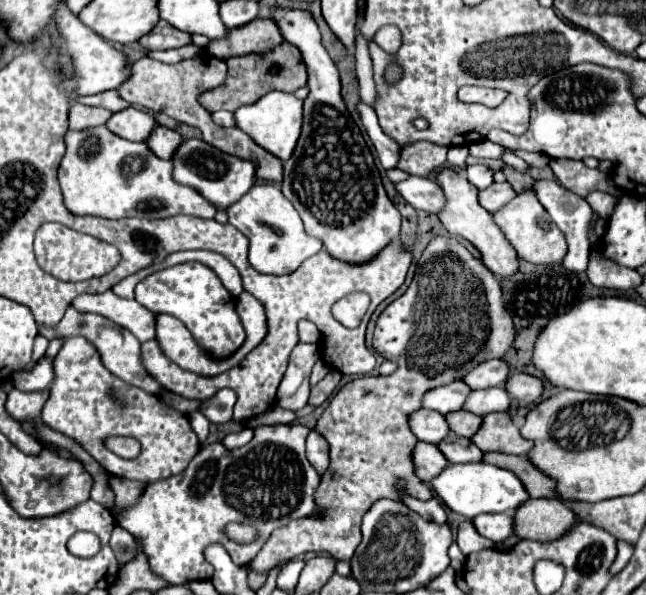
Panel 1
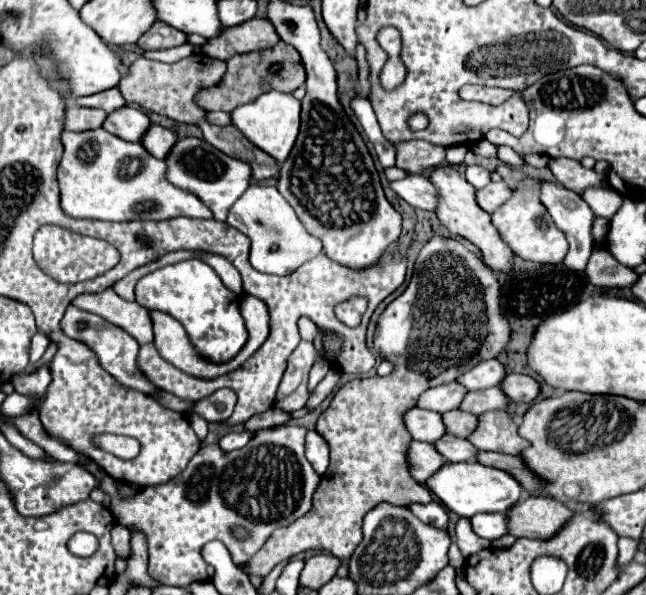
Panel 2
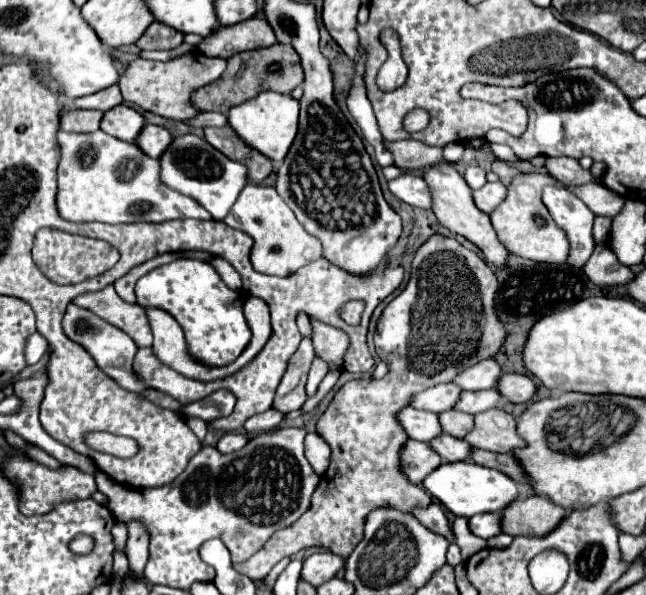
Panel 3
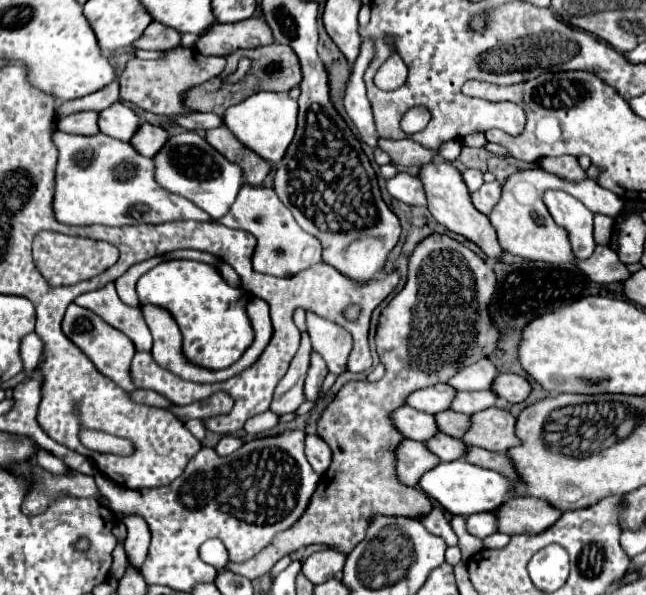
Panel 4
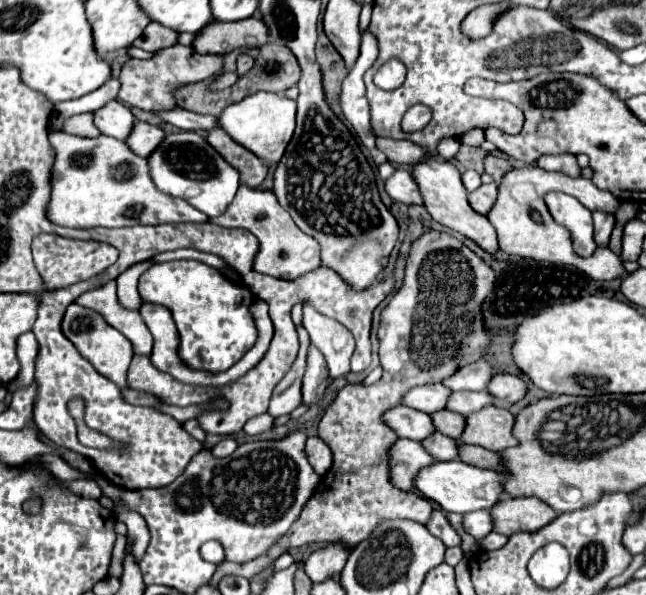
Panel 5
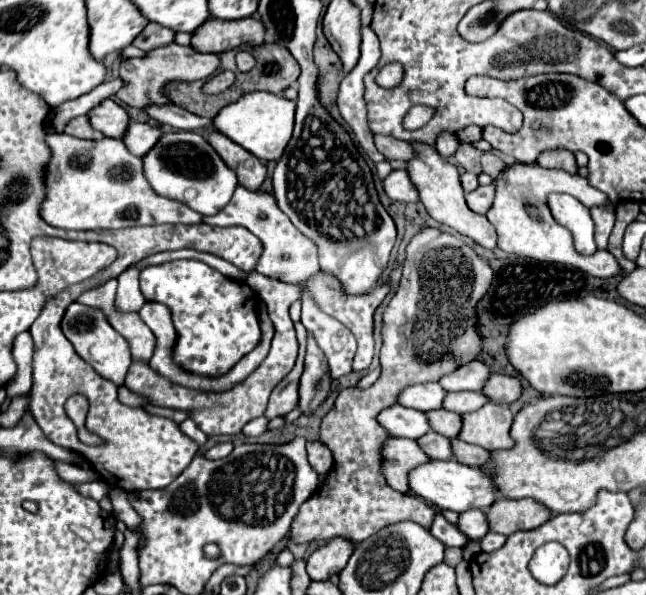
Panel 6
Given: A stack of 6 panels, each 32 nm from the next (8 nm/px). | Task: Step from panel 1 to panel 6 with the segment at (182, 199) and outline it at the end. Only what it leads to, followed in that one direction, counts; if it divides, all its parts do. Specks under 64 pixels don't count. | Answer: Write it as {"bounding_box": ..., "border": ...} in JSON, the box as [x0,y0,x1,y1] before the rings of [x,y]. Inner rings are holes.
{"bounding_box":[40,134,320,286],"border":[[[52,134],[46,136],[46,142],[50,146],[52,156],[44,170],[46,198],[40,204],[40,216],[50,226],[64,230],[98,230],[98,228],[118,230],[118,228],[152,226],[152,224],[198,224],[202,220],[202,214],[190,210],[186,204],[154,194],[142,174],[142,160],[132,156],[122,144],[122,140],[104,138],[94,142],[66,134]],[[238,185],[225,208],[214,216],[204,216],[202,221],[211,226],[244,226],[252,230],[252,234],[256,234],[264,244],[264,254],[256,266],[256,272],[262,276],[276,278],[286,284],[304,286],[320,268],[316,244],[300,234],[292,226],[292,222],[288,222],[288,216],[284,216],[284,212],[276,204],[276,198],[270,194],[252,192]]]}

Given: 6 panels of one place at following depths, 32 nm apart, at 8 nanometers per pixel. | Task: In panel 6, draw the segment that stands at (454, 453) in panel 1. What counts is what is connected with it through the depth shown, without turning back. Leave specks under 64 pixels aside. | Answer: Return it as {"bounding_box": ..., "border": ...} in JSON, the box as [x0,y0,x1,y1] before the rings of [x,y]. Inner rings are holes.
{"bounding_box":[416,432,452,460],"border":[[[428,432],[428,434],[424,434],[424,438],[418,438],[416,442],[424,450],[424,454],[428,454],[428,458],[432,458],[432,460],[448,460],[448,458],[452,458],[450,440],[436,434],[436,432]]]}

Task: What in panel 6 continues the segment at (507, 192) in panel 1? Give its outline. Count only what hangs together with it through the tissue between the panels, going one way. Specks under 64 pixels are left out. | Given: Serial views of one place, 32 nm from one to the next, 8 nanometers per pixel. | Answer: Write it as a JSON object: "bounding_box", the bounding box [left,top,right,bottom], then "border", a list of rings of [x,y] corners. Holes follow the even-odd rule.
{"bounding_box":[466,184,494,214],"border":[[[494,184],[478,186],[474,192],[466,194],[466,202],[476,214],[486,214],[494,202]]]}

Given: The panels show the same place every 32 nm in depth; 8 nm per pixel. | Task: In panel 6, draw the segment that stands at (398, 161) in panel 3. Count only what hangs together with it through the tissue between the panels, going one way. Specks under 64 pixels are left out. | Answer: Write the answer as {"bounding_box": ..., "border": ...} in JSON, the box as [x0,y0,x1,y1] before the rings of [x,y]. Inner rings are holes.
{"bounding_box":[374,134,414,162],"border":[[[376,134],[376,136],[374,136],[374,144],[376,144],[378,152],[382,152],[388,160],[402,160],[402,162],[408,162],[408,160],[414,156],[412,146],[410,146],[408,142],[396,140],[396,138],[388,138],[388,136]]]}

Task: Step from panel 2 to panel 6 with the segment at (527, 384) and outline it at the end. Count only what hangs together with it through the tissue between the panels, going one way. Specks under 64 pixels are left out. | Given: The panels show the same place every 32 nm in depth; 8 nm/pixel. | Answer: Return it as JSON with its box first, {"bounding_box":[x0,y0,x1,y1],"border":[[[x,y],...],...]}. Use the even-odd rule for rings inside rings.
{"bounding_box":[482,374,522,404],"border":[[[490,374],[488,382],[484,384],[484,390],[482,390],[482,394],[488,396],[488,400],[504,402],[504,404],[518,400],[520,392],[522,392],[520,382],[512,376],[502,376],[502,374]]]}

